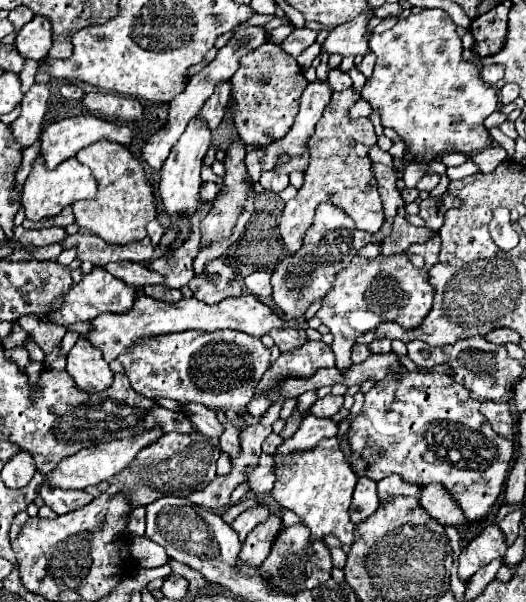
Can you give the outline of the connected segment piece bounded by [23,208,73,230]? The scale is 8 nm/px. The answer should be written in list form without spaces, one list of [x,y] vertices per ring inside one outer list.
[[[65,208],[61,214],[49,218],[49,220],[43,220],[43,222],[31,222],[31,220],[25,220],[23,226],[27,230],[33,230],[33,228],[51,228],[51,226],[69,226],[73,224],[73,212],[71,208]]]

